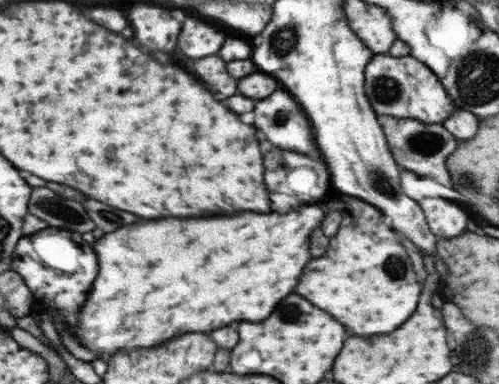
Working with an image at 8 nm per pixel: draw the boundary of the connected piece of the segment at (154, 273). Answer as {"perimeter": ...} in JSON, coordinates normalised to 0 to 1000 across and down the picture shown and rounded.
{"perimeter":[[[605,539],[569,560],[477,555],[473,565],[317,570],[240,591],[192,633],[200,716],[184,773],[176,773],[152,846],[144,846],[144,867],[180,914],[228,924],[240,909],[309,904],[353,872],[405,867],[417,852],[425,862],[465,836],[533,831],[561,773],[573,773],[593,742],[609,685],[621,674],[617,612],[641,576],[645,549],[637,539]]]}

